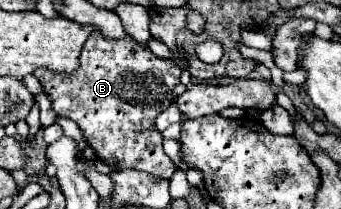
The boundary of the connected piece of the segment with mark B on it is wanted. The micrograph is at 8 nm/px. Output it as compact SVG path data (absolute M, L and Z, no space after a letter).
M97 30L87 38L79 60L81 66L75 74L59 74L59 72L49 72L45 68L33 72L33 76L43 86L43 92L49 96L51 108L57 112L57 116L65 116L77 122L89 146L113 170L143 170L157 178L171 178L177 168L171 162L171 158L167 158L167 154L163 152L161 146L163 136L155 128L155 118L171 106L175 98L173 88L179 84L181 70L171 60L157 58L149 48L139 46L129 36L111 40L103 38L103 34L97 34Z

